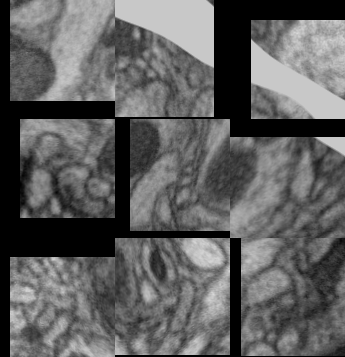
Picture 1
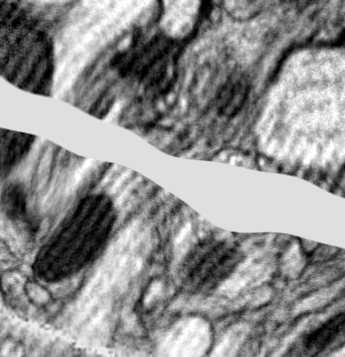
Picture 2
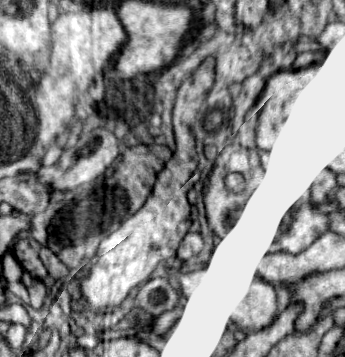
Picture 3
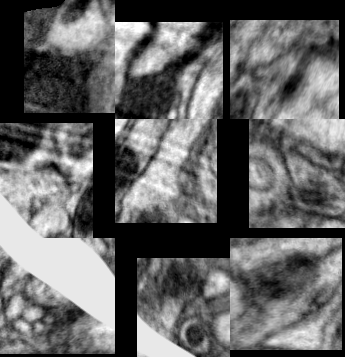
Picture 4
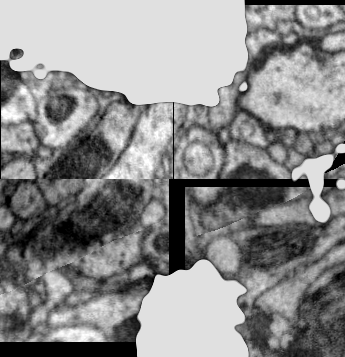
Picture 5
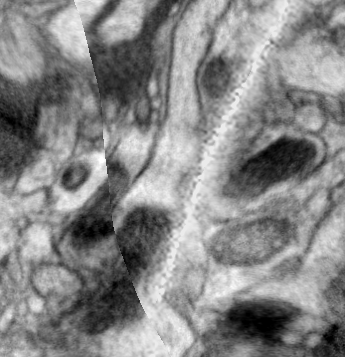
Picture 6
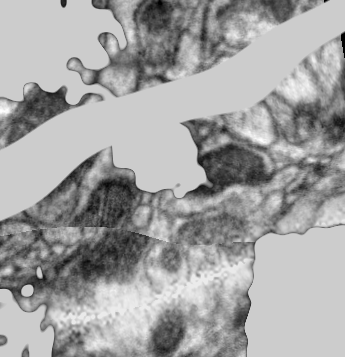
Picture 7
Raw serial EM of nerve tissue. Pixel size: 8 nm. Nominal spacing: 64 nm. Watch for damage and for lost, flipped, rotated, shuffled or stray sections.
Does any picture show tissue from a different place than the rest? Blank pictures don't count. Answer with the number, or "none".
none

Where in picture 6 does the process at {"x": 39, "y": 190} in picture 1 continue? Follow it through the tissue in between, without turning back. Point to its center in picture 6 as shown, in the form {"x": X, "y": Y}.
{"x": 35, "y": 244}

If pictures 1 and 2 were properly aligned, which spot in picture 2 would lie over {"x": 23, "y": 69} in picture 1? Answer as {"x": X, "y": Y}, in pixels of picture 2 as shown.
{"x": 23, "y": 64}

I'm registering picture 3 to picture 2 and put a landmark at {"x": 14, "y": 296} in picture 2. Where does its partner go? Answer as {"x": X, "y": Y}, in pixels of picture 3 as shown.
{"x": 30, "y": 267}

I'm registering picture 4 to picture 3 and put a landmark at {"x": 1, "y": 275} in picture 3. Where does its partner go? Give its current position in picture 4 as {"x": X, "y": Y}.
{"x": 7, "y": 314}

